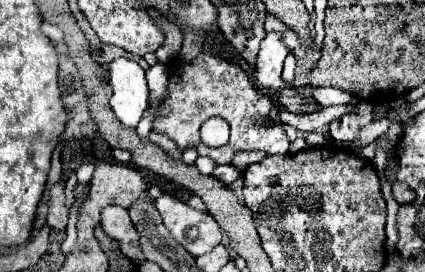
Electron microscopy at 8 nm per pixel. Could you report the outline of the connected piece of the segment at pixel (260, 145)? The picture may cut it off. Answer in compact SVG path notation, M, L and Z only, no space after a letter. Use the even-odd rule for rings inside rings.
M202 48L202 52L198 54L196 60L192 60L186 66L172 66L170 68L170 84L168 84L168 94L164 98L164 102L156 108L156 120L154 120L154 130L166 134L168 138L172 138L180 150L184 150L186 146L194 144L198 148L200 156L210 156L216 164L230 164L232 156L240 150L262 150L266 154L286 154L288 152L288 136L284 132L284 124L278 118L276 106L272 102L272 98L264 92L260 92L254 84L252 84L252 76L242 70L240 64L236 64L234 60L228 60L226 56L220 56L214 48ZM212 116L220 116L224 120L228 120L232 134L230 134L230 142L226 146L220 148L210 148L206 144L202 144L200 140L200 126L202 122L206 122Z

